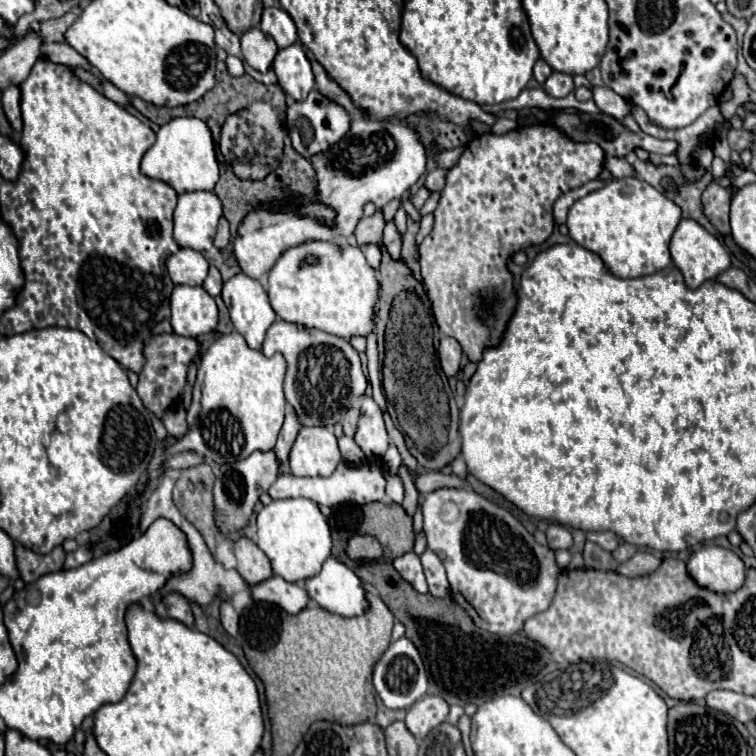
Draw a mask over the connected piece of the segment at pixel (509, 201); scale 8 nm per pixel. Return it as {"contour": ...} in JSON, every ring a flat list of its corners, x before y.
{"contour":[[546,122,520,126,508,134,474,136,458,164,448,170,446,186,434,210,434,228,420,244,422,282,432,302,436,324,444,336,458,340,468,362,478,364,486,348,504,340,506,328,516,312,518,290,508,270,508,258,518,250,542,244,554,230,552,204,564,192,598,178,604,168,604,150,596,142,576,142]]}

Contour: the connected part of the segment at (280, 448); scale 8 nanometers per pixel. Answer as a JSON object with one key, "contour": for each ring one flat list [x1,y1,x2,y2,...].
{"contour":[[292,408,286,410,286,420,284,420,284,426,280,430,280,436,278,436,278,442,276,442,276,458,278,458,278,464,284,464,288,462,288,456,290,456,290,450,296,442,296,436,300,432,300,422,296,420,296,414,292,412]]}

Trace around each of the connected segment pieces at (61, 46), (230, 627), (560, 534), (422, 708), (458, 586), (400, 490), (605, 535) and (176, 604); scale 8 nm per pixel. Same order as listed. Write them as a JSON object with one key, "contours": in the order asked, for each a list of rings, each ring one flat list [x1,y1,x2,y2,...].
{"contours":[[[44,43,40,55,52,64,64,64,64,66,72,66,72,68,92,70,92,64,67,43]],[[222,602,222,606,220,606,220,622,222,622,224,630,230,636,238,636,238,614,232,608,230,602]],[[550,524,548,530,546,530,546,536,548,536,548,546,552,550,560,550,560,548,570,548,572,546,572,534,562,524]],[[426,694,406,714,406,728,416,740,422,740,430,730,440,726,448,716,448,704,440,696]],[[440,488,426,494,422,512,428,548,438,554,446,568,452,598,466,610,478,628,492,634,516,634,522,630,526,618,544,612,550,606,562,568,556,564,554,552,548,546,538,544,506,508,494,504,472,488]],[[397,475,386,476,386,494,391,502,401,504,404,498,404,484]],[[586,532,586,538,598,546,602,546,604,550,612,552,618,546,618,536,614,532]],[[170,594,166,596,162,602,156,604,156,614,160,618,172,618,172,620,178,620,186,626,194,626,194,616,192,616,192,610,190,610,190,604,188,600,184,600,184,596,180,594]]]}

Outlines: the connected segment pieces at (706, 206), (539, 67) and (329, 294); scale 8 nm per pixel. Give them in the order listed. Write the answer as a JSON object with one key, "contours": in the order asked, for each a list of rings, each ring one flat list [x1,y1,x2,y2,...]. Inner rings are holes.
{"contours":[[[712,182,702,194,702,212,712,222,712,226,718,230,720,236,730,234,728,212,730,212,730,200,732,200,734,192,736,192,734,186,722,188,720,184]],[[538,58,536,66,534,66,534,78,538,80,538,84,544,84,544,80,546,80,550,74,552,74,552,68,550,68,542,58]],[[310,242,284,252,270,270,268,298,274,312,286,322,316,328,346,340,354,336,366,338,376,326,374,308,380,296,380,282,358,246,344,244,338,252,336,246,334,242],[306,256,320,258,320,264,302,266]]]}

